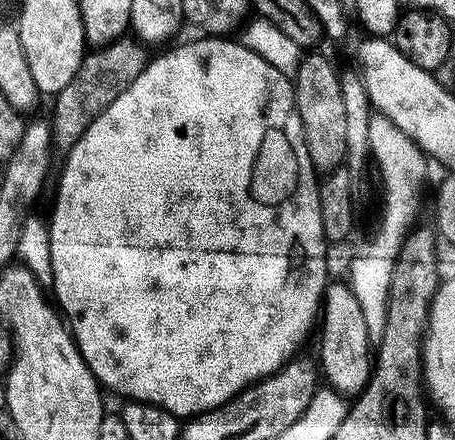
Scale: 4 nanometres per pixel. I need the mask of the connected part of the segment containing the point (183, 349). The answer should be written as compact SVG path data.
M229 38L203 39L207 40L195 40L156 60L154 57L137 82L122 92L93 121L89 130L81 134L78 142L66 153L67 165L63 168L55 209L49 219L54 299L88 370L104 389L112 388L131 402L156 404L177 418L198 417L200 412L227 403L243 389L284 367L294 357L291 355L310 330L311 323L314 320L316 323L323 303L323 289L329 283L329 245L321 226L320 181L305 146L292 81L242 42L233 44Z

